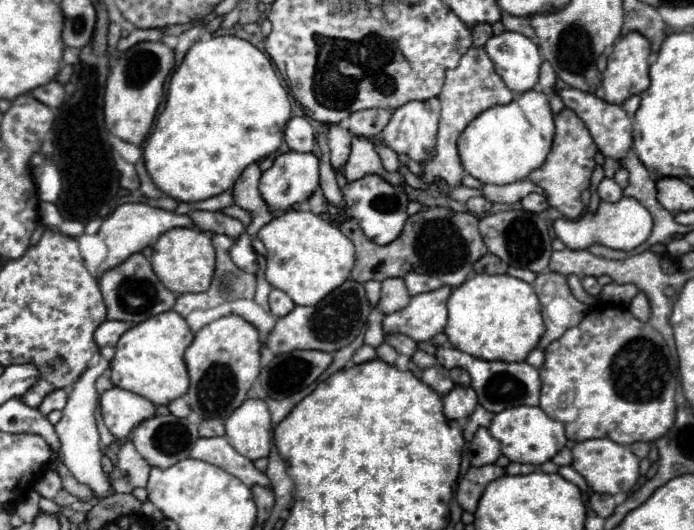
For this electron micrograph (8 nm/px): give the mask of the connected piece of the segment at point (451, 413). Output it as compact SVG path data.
M456 386L452 392L448 392L444 398L444 414L448 416L448 420L462 420L462 418L468 418L476 404L478 404L478 398L476 398L476 392L474 388L460 388Z

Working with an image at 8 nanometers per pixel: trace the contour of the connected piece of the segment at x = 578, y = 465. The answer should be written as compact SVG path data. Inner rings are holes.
M598 438L598 440L582 440L582 442L576 442L576 446L572 448L572 454L574 454L574 460L572 460L572 468L584 476L584 480L588 482L588 486L598 492L598 494L628 494L634 484L638 482L640 478L640 472L638 472L638 456L632 454L626 446L622 444L616 444L608 438Z

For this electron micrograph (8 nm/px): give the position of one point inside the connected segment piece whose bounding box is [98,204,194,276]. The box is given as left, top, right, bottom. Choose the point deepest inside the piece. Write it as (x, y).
(130, 228)

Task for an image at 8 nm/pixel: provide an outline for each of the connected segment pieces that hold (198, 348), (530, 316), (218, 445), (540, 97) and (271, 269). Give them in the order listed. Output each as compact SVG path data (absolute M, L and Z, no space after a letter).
M238 314L222 316L206 324L186 348L184 360L190 372L188 404L202 418L226 420L244 400L260 374L262 338L256 326Z
M476 274L468 278L462 286L452 290L446 308L448 322L444 332L448 342L474 358L504 362L526 360L544 334L536 292L528 282L508 274Z
M224 436L216 438L198 438L198 442L192 446L190 452L192 458L204 460L208 464L214 464L218 468L224 468L228 474L240 478L248 486L266 486L270 488L270 480L264 472L260 472L252 460L238 454Z
M528 90L510 104L492 106L476 116L458 138L458 154L464 170L482 184L512 184L540 168L554 136L554 118L548 96Z
M290 210L280 218L270 220L258 232L266 246L266 280L284 290L294 304L316 306L328 292L348 280L354 264L352 242L330 222L312 212Z

